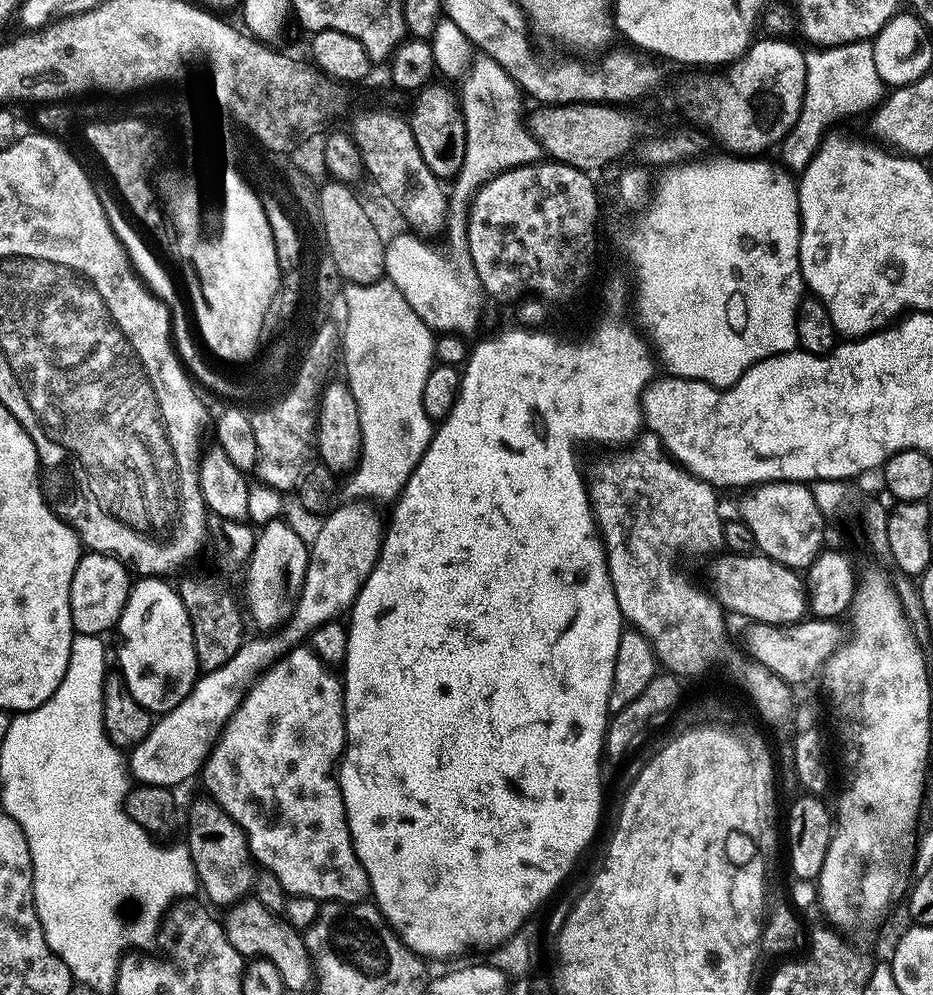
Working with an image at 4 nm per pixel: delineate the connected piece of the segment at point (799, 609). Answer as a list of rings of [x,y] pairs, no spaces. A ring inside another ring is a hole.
[[[766,555],[724,556],[716,564],[714,595],[729,613],[745,616],[745,621],[757,624],[798,624],[805,619],[809,607],[806,584],[786,564]]]

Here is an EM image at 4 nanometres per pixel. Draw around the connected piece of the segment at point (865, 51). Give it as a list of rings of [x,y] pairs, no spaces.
[[[859,40],[850,45],[840,44],[836,48],[826,49],[816,46],[804,53],[804,62],[806,64],[806,90],[804,91],[802,110],[798,114],[798,122],[796,125],[785,134],[783,140],[781,140],[778,145],[778,153],[780,152],[781,160],[779,160],[779,163],[783,165],[789,173],[799,174],[806,170],[806,166],[810,166],[814,154],[825,139],[826,133],[824,133],[824,131],[826,131],[831,124],[836,124],[839,120],[846,119],[847,116],[858,116],[862,112],[865,112],[865,114],[871,113],[886,95],[886,85],[880,80],[878,69],[874,64],[869,63],[866,68],[840,68],[840,56],[846,55],[847,52],[849,58],[852,60],[867,61],[870,56],[869,41]]]

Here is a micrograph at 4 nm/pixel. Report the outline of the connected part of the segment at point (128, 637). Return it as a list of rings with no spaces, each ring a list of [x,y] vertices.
[[[140,578],[135,581],[126,598],[126,606],[120,615],[118,633],[120,632],[120,668],[126,686],[133,698],[147,712],[163,714],[169,712],[196,685],[198,665],[194,654],[194,634],[190,626],[190,618],[186,614],[186,606],[182,606],[182,598],[175,587],[167,584],[164,578]]]

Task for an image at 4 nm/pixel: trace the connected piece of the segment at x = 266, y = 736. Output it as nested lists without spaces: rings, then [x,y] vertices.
[[[308,646],[291,648],[286,655],[275,660],[253,681],[252,687],[248,689],[248,693],[244,695],[242,702],[226,722],[222,734],[216,739],[212,753],[208,755],[208,760],[204,763],[202,777],[204,776],[204,788],[208,791],[205,793],[216,801],[223,812],[230,814],[230,818],[234,818],[236,825],[246,834],[248,849],[252,852],[253,861],[265,873],[273,875],[282,884],[289,897],[305,896],[333,904],[362,904],[369,899],[372,887],[370,878],[352,845],[352,836],[348,833],[346,806],[340,793],[340,782],[334,775],[338,768],[338,761],[344,755],[346,737],[344,734],[344,685],[341,677],[337,673],[335,676],[332,672],[335,671]]]

